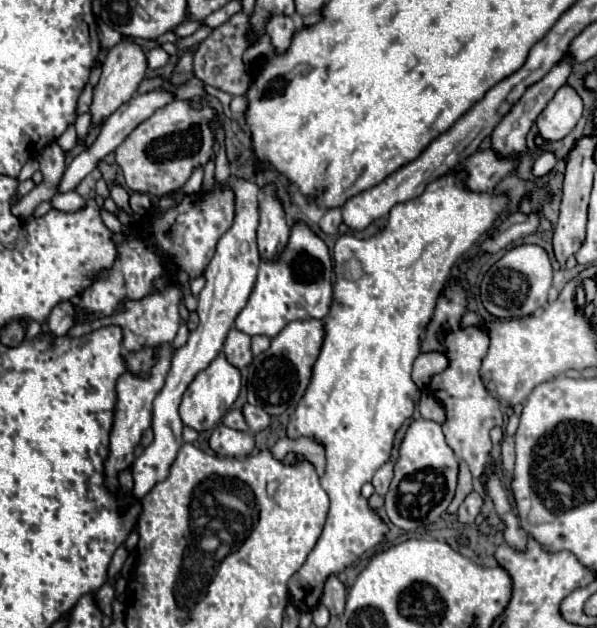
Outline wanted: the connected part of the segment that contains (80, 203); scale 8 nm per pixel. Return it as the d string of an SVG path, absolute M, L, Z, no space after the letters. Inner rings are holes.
M75 190L65 192L65 194L55 194L51 198L51 208L61 210L61 212L77 212L77 210L83 210L85 206L87 206L85 198L81 198Z

